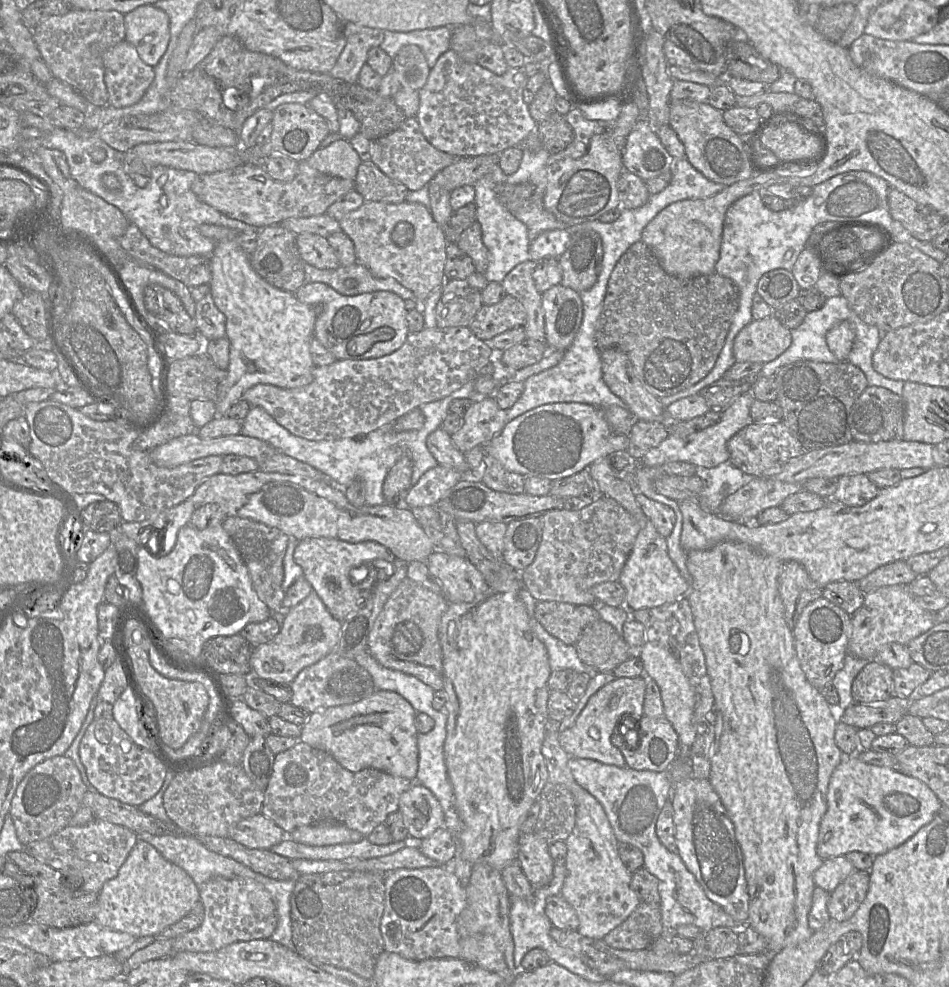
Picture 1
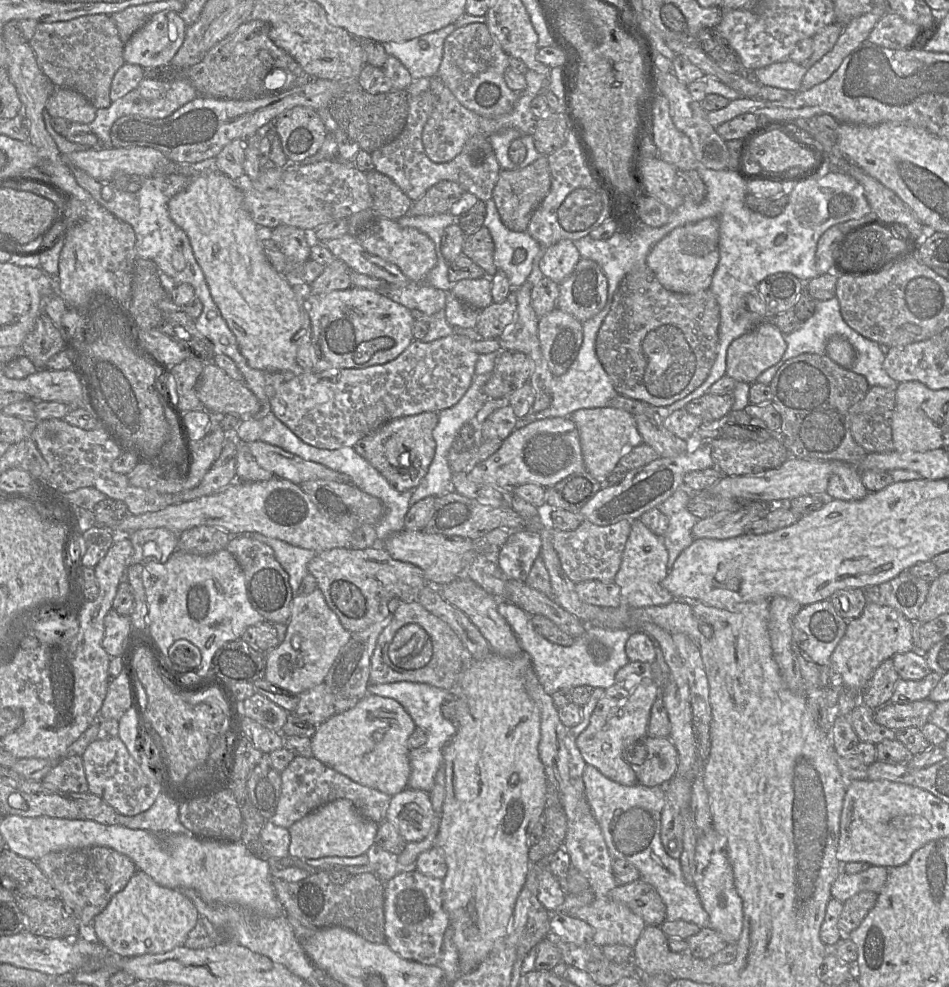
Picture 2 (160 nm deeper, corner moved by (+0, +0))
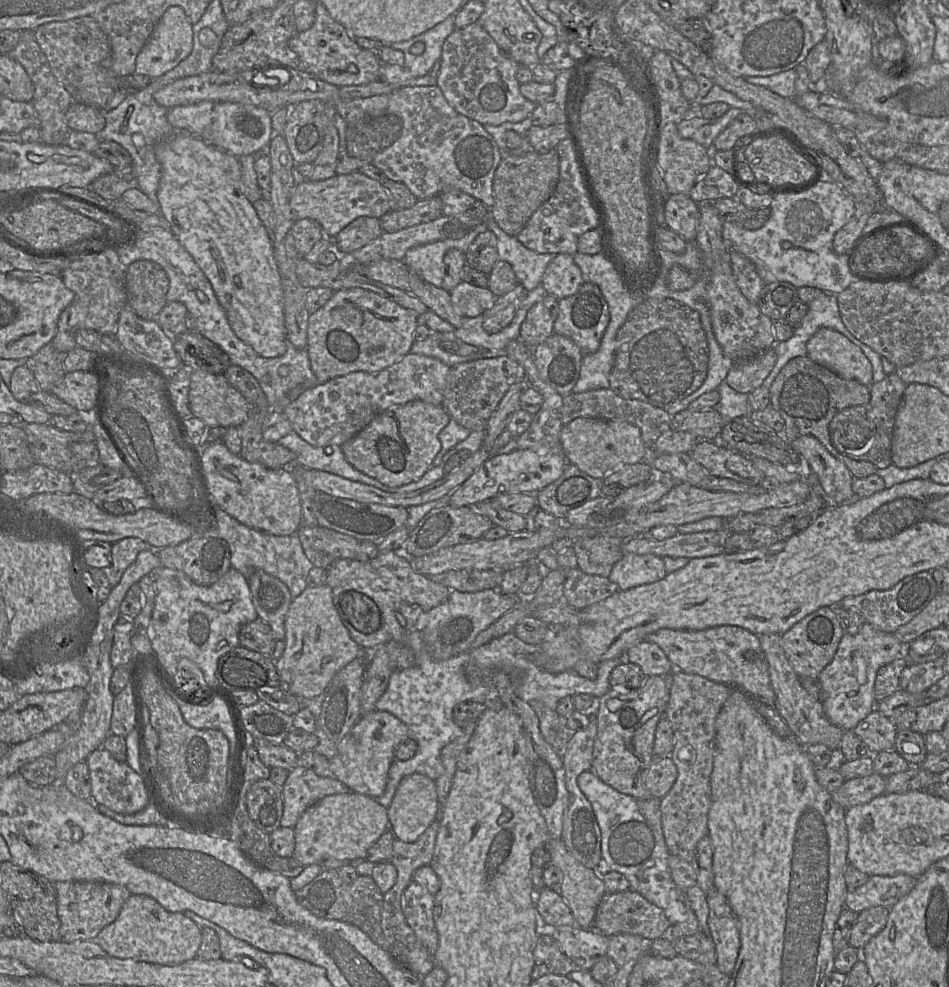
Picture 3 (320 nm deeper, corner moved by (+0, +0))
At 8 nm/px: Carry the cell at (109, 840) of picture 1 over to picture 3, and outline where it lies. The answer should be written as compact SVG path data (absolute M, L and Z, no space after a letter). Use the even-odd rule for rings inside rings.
M62 881L54 882L53 887L60 921L59 937L63 942L93 940L117 918L124 902L131 895L125 887L105 882Z

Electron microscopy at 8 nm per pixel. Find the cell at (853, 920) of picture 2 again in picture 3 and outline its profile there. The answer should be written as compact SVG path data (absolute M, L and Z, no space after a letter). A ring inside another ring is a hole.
M874 906L861 911L850 930L849 945L860 950L886 925L890 909Z

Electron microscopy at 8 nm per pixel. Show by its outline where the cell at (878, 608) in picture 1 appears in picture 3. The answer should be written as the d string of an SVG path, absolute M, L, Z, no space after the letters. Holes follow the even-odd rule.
M865 622L857 634L844 633L837 652L818 677L822 689L822 705L828 720L844 731L852 731L874 708L874 684L878 670L905 656L907 645L892 633L887 633Z

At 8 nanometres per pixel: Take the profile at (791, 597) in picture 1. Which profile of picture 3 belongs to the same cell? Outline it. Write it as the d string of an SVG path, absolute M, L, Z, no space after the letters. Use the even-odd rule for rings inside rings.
M763 634L759 636L759 642L768 663L770 682L775 692L774 707L793 732L795 739L803 746L824 744L832 751L840 749L844 730L828 720L822 703L809 695L801 685L800 678L795 673L782 649L781 635Z

